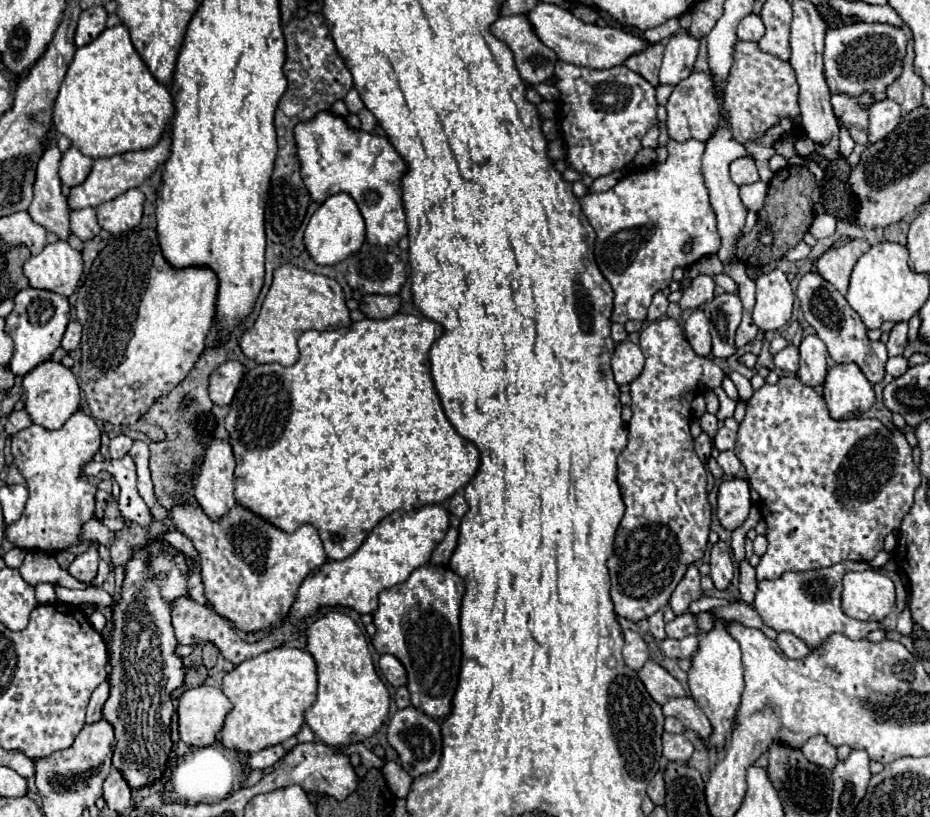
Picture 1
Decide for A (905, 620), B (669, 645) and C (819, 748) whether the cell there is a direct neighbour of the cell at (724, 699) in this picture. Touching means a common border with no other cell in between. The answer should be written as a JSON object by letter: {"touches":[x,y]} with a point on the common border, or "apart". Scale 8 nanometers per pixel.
{"A":"apart","B":{"touches":[698,646]},"C":"apart"}

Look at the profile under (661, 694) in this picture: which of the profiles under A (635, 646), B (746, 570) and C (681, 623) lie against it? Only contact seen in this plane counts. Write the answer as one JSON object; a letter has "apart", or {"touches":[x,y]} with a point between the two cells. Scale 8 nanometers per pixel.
{"A":{"touches":[643,663]},"B":"apart","C":"apart"}

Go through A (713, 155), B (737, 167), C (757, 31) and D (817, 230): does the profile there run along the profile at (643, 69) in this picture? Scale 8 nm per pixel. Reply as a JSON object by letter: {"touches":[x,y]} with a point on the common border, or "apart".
{"A":"apart","B":"apart","C":"apart","D":"apart"}

